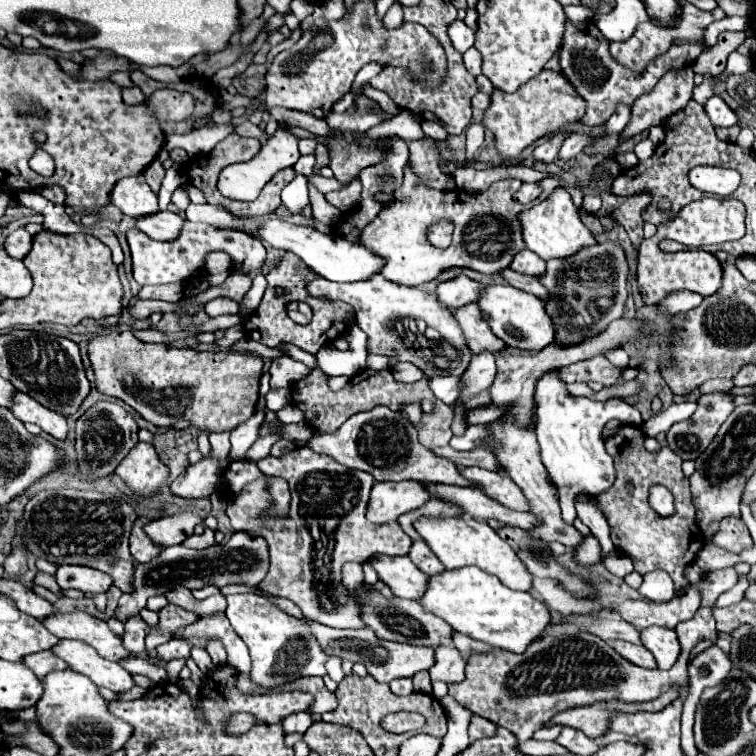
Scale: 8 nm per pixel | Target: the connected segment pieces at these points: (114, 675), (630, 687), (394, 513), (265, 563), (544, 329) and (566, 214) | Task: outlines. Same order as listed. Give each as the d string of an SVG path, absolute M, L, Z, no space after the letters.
M60 640L52 652L70 664L72 670L88 676L96 686L110 688L116 694L124 694L134 686L130 672L120 664L104 660L92 646L78 640Z
M700 608L694 618L676 626L676 634L682 652L670 670L644 670L640 666L628 664L628 660L624 660L604 640L594 634L580 632L576 636L562 638L544 636L536 640L524 654L512 654L498 648L488 654L476 654L466 664L466 680L460 684L450 684L448 694L464 704L464 708L510 730L516 734L518 742L524 742L532 738L534 730L538 730L544 722L562 710L600 700L646 702L658 698L660 692L668 686L686 684L686 662L690 650L700 640L708 638L714 642L718 638L712 610Z
M376 482L370 494L366 518L378 524L398 520L402 514L420 508L428 498L424 482Z
M234 532L226 544L216 544L206 550L192 550L186 546L168 546L162 550L158 558L146 564L136 566L136 576L134 576L134 592L132 594L122 594L118 608L116 608L116 618L126 620L134 614L138 614L150 596L164 594L170 590L170 586L186 586L190 590L202 588L204 584L214 584L218 588L226 584L248 584L248 586L258 586L260 580L266 576L270 566L270 556L268 556L268 544L260 536L250 536L246 532Z
M492 284L486 286L480 300L478 300L484 320L492 328L492 332L504 340L512 348L520 350L540 350L552 344L554 340L554 328L552 328L552 318L548 318L548 312L544 308L544 302L532 294L520 292L518 288L512 286L502 286L502 284Z
M558 188L548 200L540 202L540 206L532 206L528 212L522 212L520 222L522 222L526 248L536 252L542 260L572 256L574 252L580 252L580 248L588 248L596 244L596 238L592 236L592 232L578 220L578 210L570 194L562 188Z

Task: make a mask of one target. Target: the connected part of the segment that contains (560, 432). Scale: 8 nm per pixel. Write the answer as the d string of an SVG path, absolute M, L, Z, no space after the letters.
M558 372L544 374L536 384L536 436L542 448L544 466L550 472L554 486L558 488L562 518L572 524L574 520L574 498L579 495L597 496L608 490L616 480L612 456L608 456L602 440L602 428L608 420L636 420L642 422L638 408L614 398L608 402L594 402L590 398L568 396L564 382L556 376Z

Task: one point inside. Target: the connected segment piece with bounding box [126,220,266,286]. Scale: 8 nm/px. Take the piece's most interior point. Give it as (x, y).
(155, 262)

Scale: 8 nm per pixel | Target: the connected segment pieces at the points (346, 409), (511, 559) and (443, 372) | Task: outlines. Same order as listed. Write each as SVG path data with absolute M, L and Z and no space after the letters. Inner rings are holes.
M314 368L306 378L298 380L294 384L294 388L292 388L294 404L304 410L306 422L314 430L318 430L322 434L338 430L340 424L344 424L350 416L354 416L358 412L368 412L368 410L372 410L378 404L386 404L388 408L398 410L400 404L422 400L422 398L434 398L430 388L428 388L428 378L422 378L420 382L414 382L414 384L402 384L402 382L394 380L390 370L382 370L382 372L364 370L364 372L356 374L356 376L352 376L348 386L342 388L340 392L332 392L326 382L328 382L328 376L324 376L318 368Z
M468 514L460 518L420 518L414 528L424 538L424 542L430 546L430 550L440 558L440 562L452 570L452 568L464 568L464 566L478 566L488 574L494 574L504 582L504 586L520 592L528 592L532 588L532 574L522 564L522 560L516 556L516 552L504 542L490 526L488 522L474 520Z
M318 276L318 280L308 284L314 296L328 296L330 300L344 300L356 310L356 324L368 336L368 354L380 354L398 358L400 362L410 362L418 366L424 376L462 376L470 364L472 352L452 316L452 308L440 304L434 292L426 294L412 286L400 286L386 280L384 276L374 276L368 282L340 284ZM426 330L436 330L436 338L428 338Z

